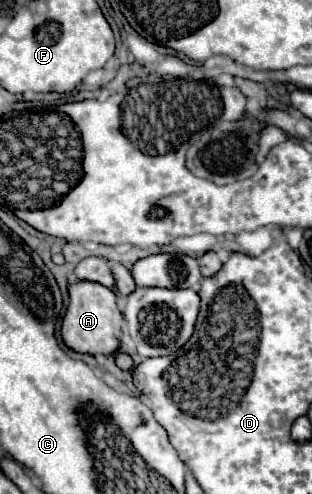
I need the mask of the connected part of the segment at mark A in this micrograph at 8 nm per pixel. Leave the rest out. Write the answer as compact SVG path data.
M77 281L69 285L69 307L61 323L61 337L69 349L89 355L109 355L119 349L117 335L121 335L121 323L123 315L117 309L117 297L111 289L93 281Z

